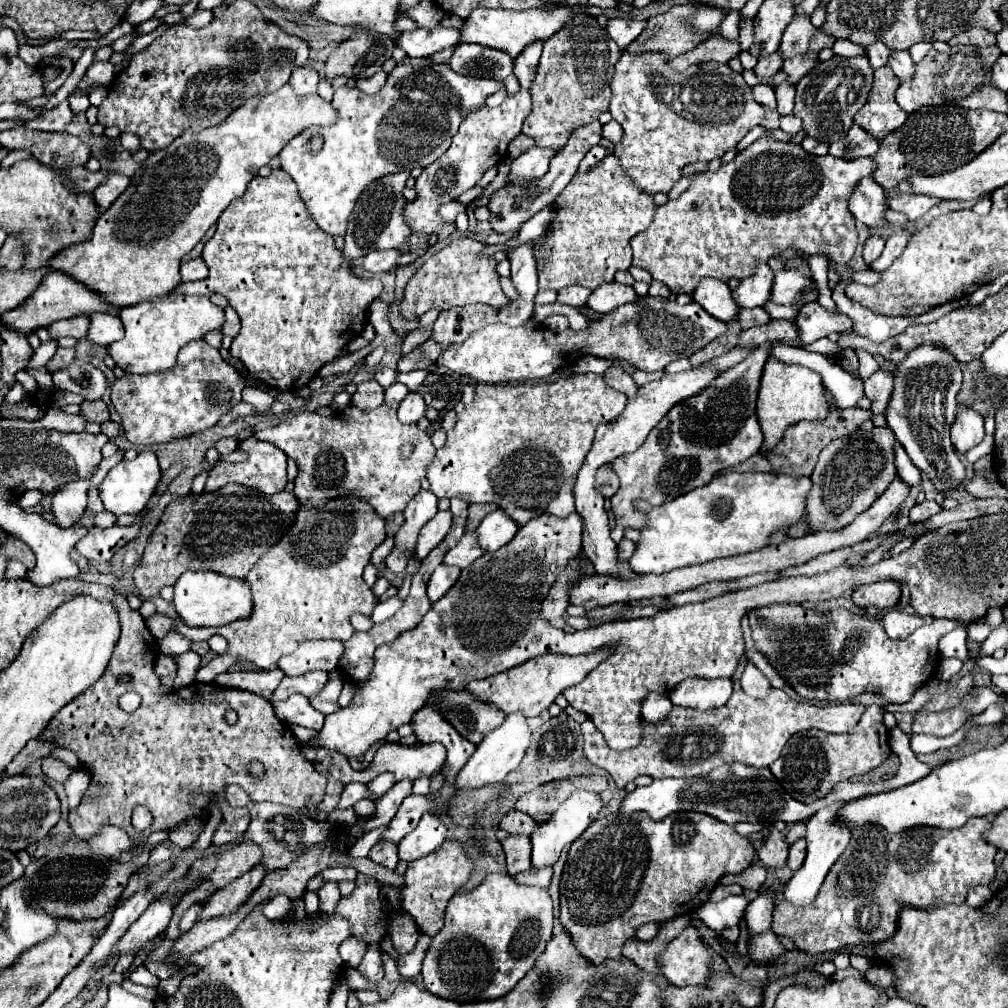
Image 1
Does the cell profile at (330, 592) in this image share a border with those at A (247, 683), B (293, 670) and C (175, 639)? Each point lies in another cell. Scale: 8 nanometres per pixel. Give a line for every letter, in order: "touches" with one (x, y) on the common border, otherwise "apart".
A: touches (220, 674)
B: touches (308, 640)
C: touches (184, 635)

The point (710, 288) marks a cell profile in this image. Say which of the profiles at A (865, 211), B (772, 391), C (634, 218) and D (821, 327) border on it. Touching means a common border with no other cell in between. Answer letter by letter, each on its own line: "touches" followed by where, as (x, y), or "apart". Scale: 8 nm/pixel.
A: apart
B: apart
C: apart
D: apart

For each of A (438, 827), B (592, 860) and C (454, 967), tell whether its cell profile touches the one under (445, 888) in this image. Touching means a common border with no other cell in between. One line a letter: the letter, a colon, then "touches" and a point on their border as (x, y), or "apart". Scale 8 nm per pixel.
A: touches (429, 853)
B: apart
C: touches (444, 913)

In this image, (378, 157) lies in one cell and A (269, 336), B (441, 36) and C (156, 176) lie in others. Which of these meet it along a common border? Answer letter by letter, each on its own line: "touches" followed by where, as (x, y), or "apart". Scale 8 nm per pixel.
A: touches (304, 203)
B: touches (418, 57)
C: touches (314, 125)

